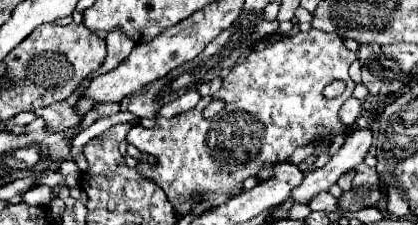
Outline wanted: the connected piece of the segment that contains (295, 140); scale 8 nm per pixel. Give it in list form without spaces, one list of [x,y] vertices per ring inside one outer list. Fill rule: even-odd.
[[[309,29],[307,33],[299,31],[295,37],[285,37],[267,45],[263,51],[251,51],[243,63],[229,71],[221,89],[203,97],[191,111],[171,119],[157,119],[153,129],[141,125],[131,129],[127,143],[155,157],[155,163],[139,159],[135,169],[145,179],[157,183],[173,205],[183,203],[193,191],[199,191],[203,199],[211,199],[213,207],[217,207],[229,195],[221,187],[231,187],[231,193],[235,193],[265,163],[279,163],[297,147],[321,135],[333,137],[345,133],[337,111],[353,93],[355,83],[347,71],[355,59],[357,55],[343,45],[339,35],[317,29]],[[333,79],[343,79],[347,87],[341,97],[325,99],[321,91]],[[213,99],[223,99],[225,109],[213,119],[203,119],[201,111]]]

